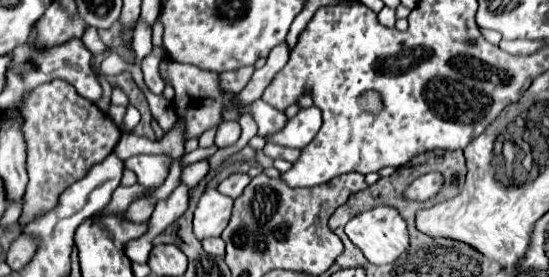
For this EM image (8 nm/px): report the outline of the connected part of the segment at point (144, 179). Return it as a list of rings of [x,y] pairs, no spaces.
[[[165,154],[153,158],[141,158],[141,168],[135,168],[135,158],[125,160],[125,168],[133,170],[139,178],[139,184],[149,188],[147,194],[151,194],[155,188],[159,188],[165,182],[169,166],[171,166],[171,158]]]

